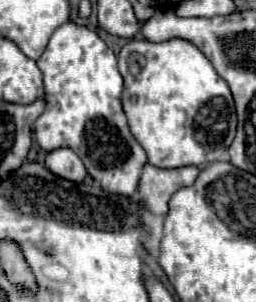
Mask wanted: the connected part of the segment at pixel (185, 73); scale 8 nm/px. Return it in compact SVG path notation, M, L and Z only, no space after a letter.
M131 39L119 51L117 61L119 61L119 73L125 81L121 93L121 105L127 115L133 137L145 149L151 165L163 169L185 167L185 165L203 167L209 161L225 157L237 127L233 97L227 83L217 75L211 61L191 41L169 39L163 43L151 43L151 41Z

